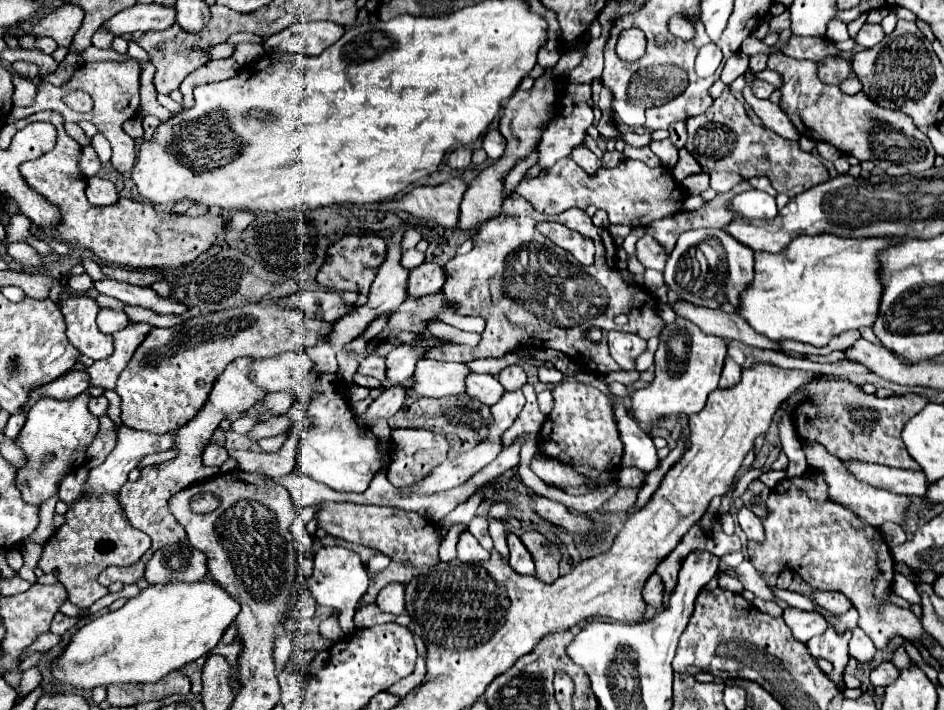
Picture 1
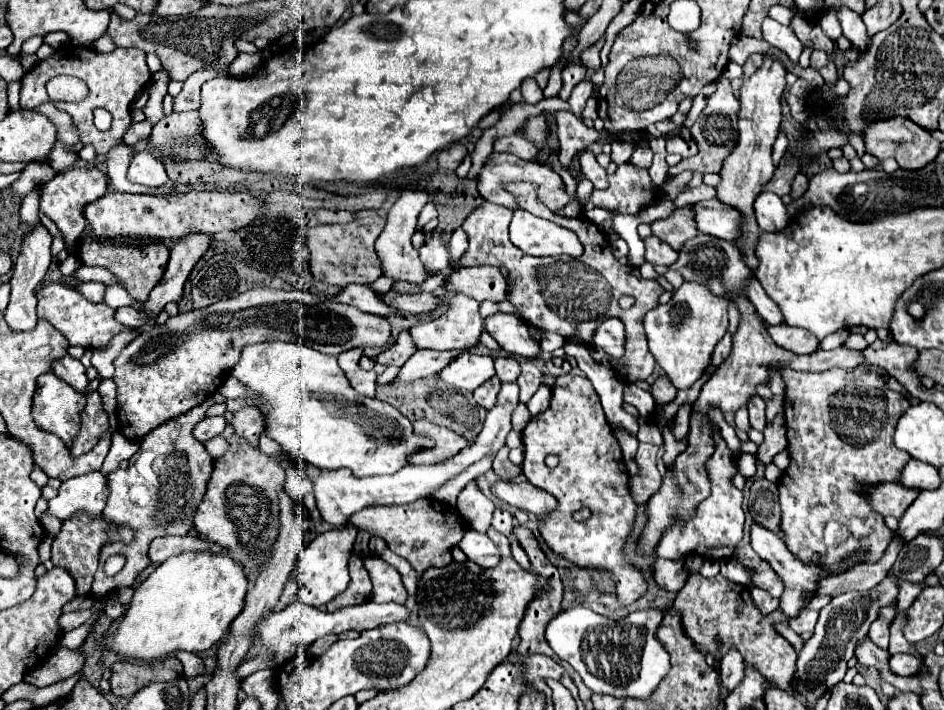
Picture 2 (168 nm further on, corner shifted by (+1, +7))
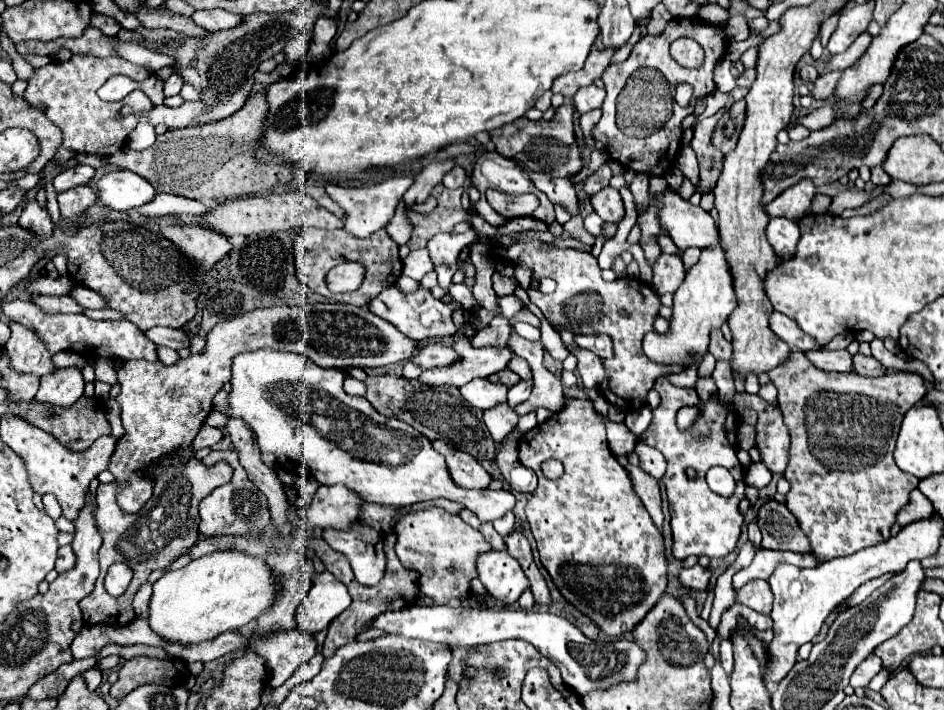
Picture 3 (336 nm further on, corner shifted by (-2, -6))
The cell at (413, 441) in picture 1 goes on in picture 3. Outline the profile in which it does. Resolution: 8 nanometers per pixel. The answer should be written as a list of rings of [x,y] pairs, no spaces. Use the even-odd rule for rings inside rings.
[[[434,440],[432,446],[440,446],[440,454],[446,456],[448,472],[456,486],[466,488],[466,490],[488,488],[492,478],[474,456],[460,450],[452,450],[452,446],[448,446],[444,440]]]

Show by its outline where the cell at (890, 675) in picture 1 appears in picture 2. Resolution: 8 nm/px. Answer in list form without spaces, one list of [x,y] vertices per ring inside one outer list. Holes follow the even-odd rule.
[[[899,653],[899,655],[893,655],[889,663],[891,663],[891,671],[897,675],[915,675],[919,673],[923,659],[909,653]]]

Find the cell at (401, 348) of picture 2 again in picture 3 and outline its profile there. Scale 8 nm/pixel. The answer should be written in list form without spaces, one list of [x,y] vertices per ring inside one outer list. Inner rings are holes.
[[[434,342],[434,344],[426,344],[418,350],[418,354],[414,354],[414,358],[410,358],[412,364],[420,366],[422,370],[434,368],[434,366],[444,366],[444,364],[452,364],[456,360],[456,352],[450,346],[444,346],[442,342]]]

